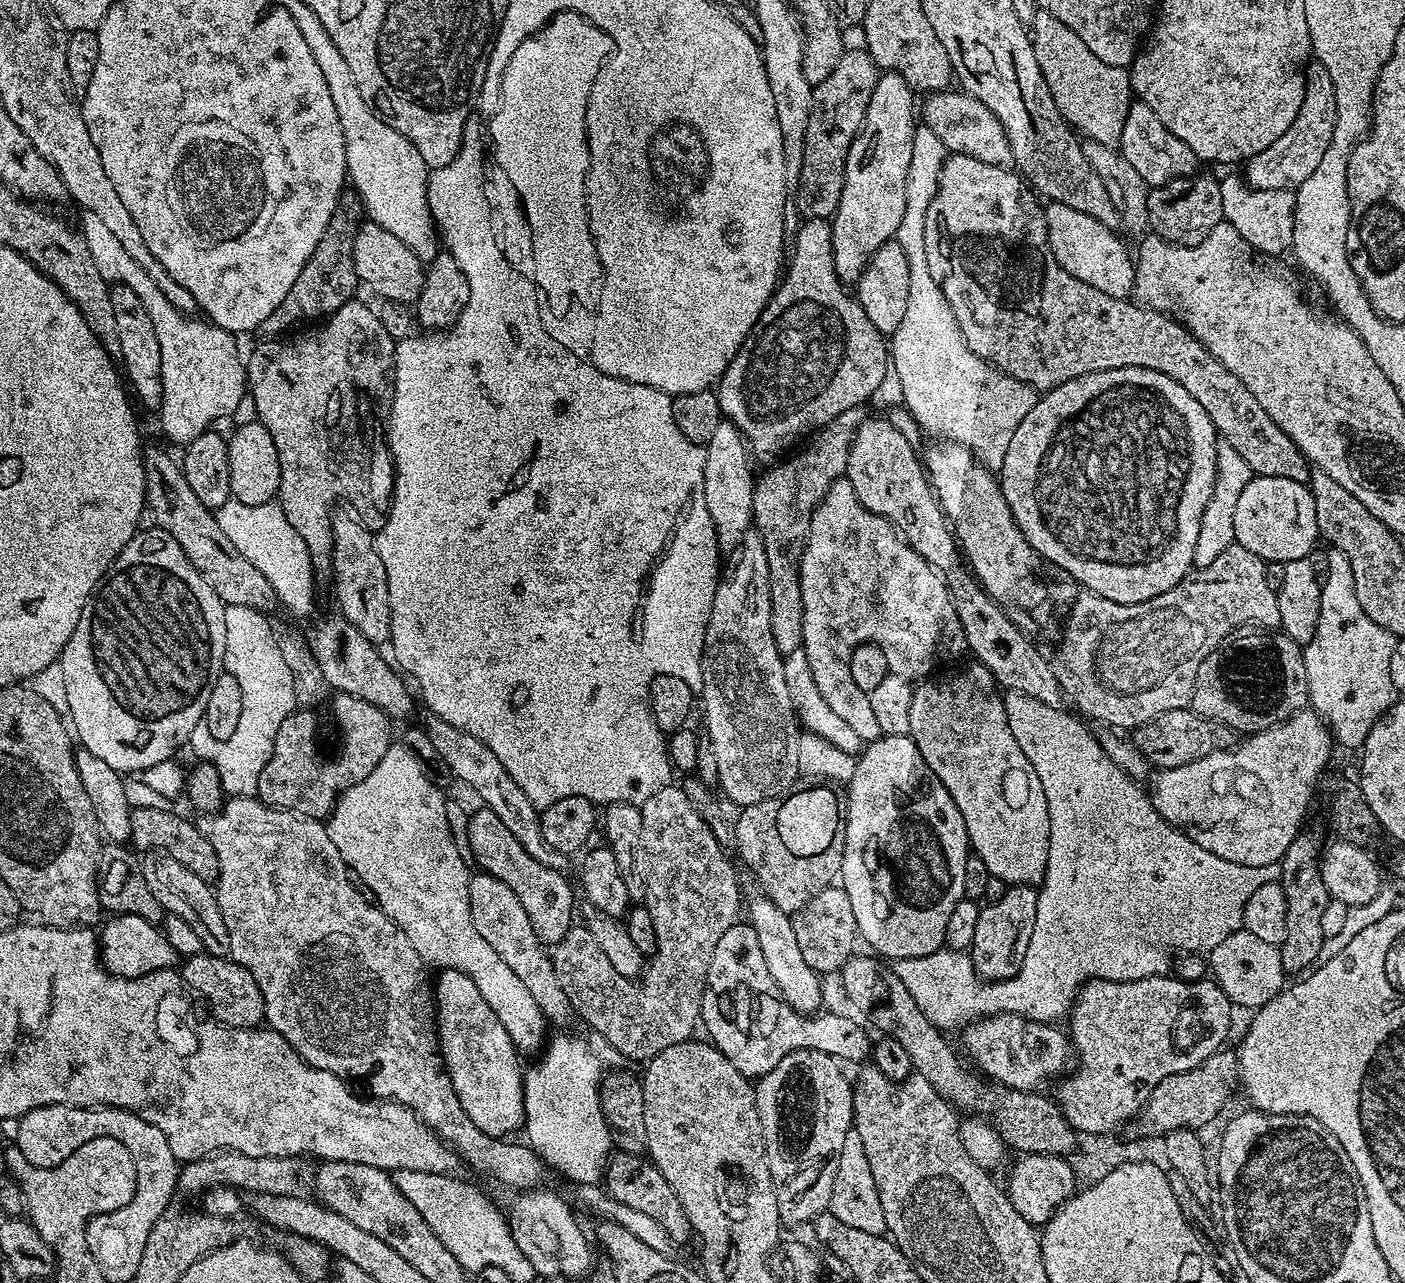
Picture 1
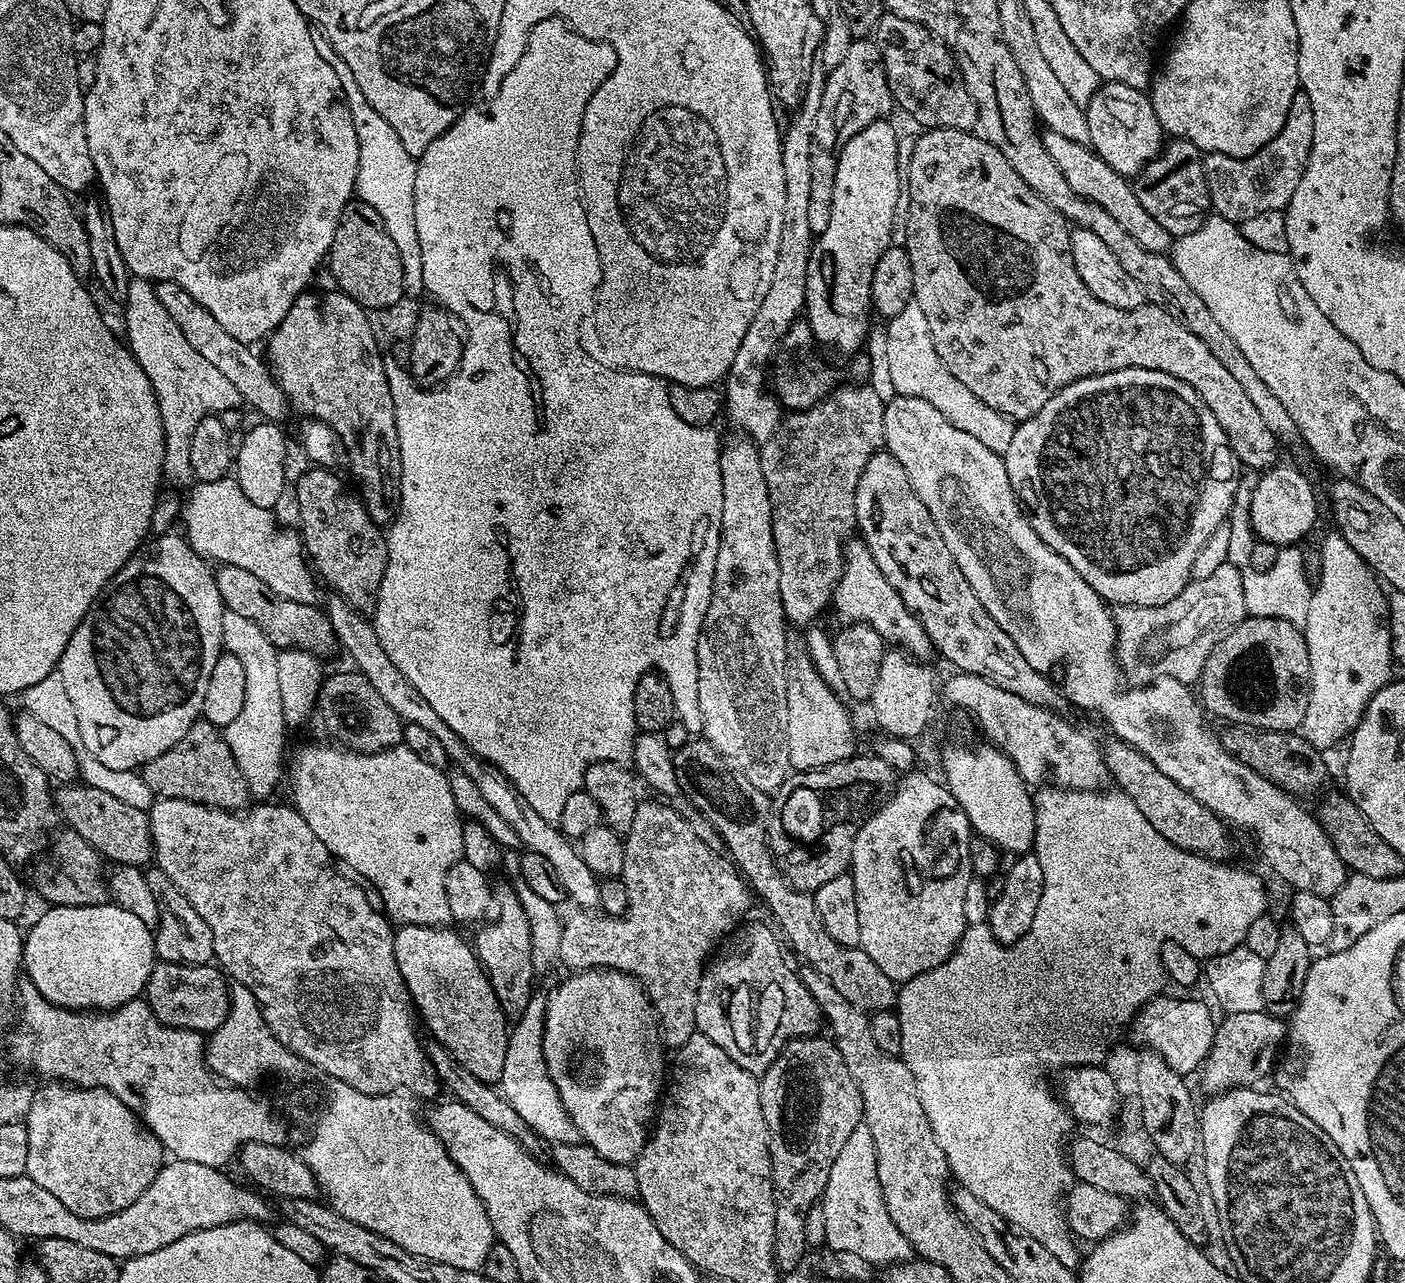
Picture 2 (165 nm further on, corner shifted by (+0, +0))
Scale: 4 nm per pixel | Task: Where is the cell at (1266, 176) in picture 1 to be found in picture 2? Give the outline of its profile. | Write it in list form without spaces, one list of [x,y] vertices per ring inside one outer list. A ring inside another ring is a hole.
[[[1303,90],[1294,94],[1294,102],[1290,102],[1290,114],[1286,114],[1286,122],[1282,130],[1262,150],[1252,156],[1234,158],[1223,156],[1217,152],[1207,153],[1203,157],[1204,170],[1208,174],[1208,189],[1212,192],[1212,207],[1220,214],[1251,214],[1253,212],[1271,212],[1287,209],[1290,198],[1294,198],[1294,190],[1298,190],[1298,182],[1308,164],[1308,155],[1314,142],[1314,110],[1310,98]]]

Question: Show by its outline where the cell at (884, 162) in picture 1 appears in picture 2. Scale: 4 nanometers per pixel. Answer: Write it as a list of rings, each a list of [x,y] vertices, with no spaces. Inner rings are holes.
[[[879,118],[854,134],[844,148],[837,162],[837,173],[834,174],[834,194],[830,206],[830,223],[826,230],[815,237],[810,266],[806,274],[806,317],[816,340],[828,348],[856,348],[865,343],[869,334],[870,321],[868,312],[872,307],[872,279],[874,266],[878,258],[893,243],[892,227],[894,226],[895,207],[902,185],[902,151],[901,137],[888,118]]]

